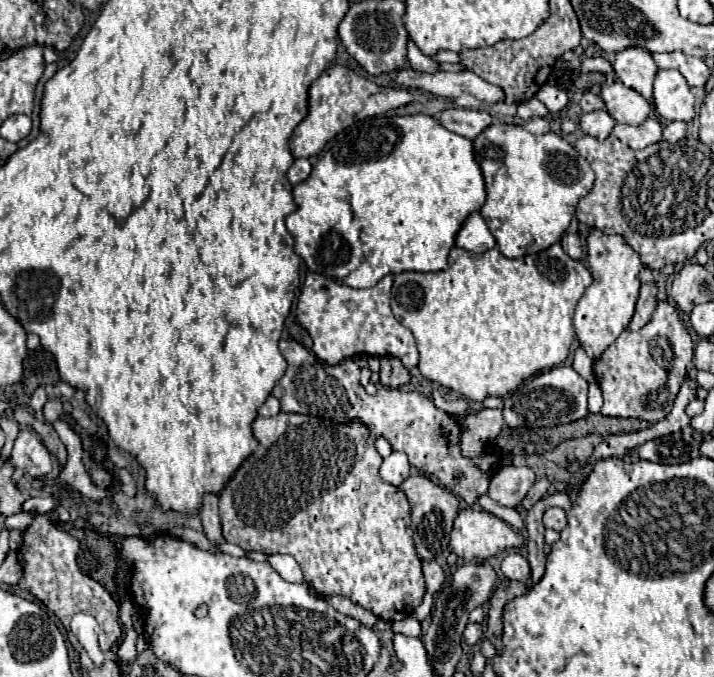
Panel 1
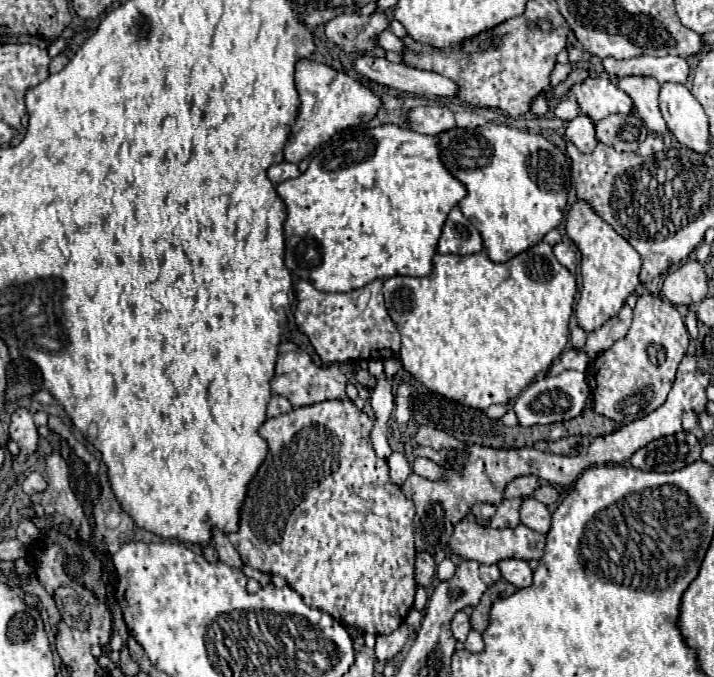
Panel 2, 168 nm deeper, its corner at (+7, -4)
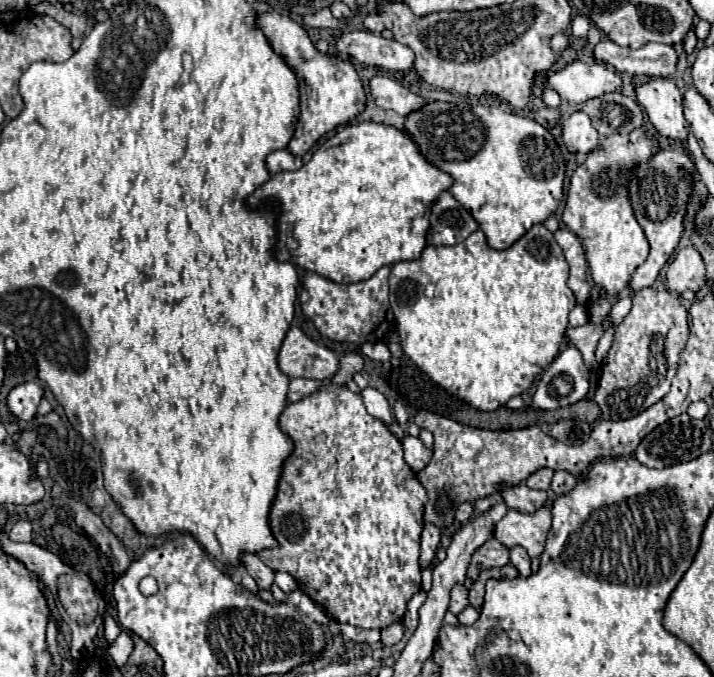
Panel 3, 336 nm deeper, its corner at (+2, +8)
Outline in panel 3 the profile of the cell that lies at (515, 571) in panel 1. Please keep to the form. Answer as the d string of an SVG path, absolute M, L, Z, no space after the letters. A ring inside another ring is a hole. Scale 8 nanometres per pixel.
M512 546L510 548L510 562L518 568L520 576L530 576L532 574L530 556L528 556L528 552L522 546Z

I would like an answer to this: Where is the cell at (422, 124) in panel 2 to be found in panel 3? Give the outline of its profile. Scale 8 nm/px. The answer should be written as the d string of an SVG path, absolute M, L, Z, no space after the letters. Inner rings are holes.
M380 74L370 78L370 94L378 108L394 110L400 116L408 116L412 110L418 110L426 104L424 98L416 96L414 92L406 90L404 86L396 84L394 80L380 76Z

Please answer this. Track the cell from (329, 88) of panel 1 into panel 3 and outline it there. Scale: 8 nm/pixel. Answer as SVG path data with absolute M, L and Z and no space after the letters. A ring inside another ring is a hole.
M268 10L268 12L258 12L254 24L262 30L262 34L270 42L272 50L278 56L282 56L284 62L298 76L302 112L300 112L300 120L296 124L296 132L288 144L288 150L296 156L304 156L326 132L334 130L340 124L346 124L348 120L354 120L364 110L366 92L364 92L362 80L350 62L320 54L314 48L306 30L298 22L294 22L286 16L280 16L274 10Z

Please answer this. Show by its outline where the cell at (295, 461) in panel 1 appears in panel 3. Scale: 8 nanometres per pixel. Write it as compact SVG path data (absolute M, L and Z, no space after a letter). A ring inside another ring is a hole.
M330 380L324 382L324 386L318 392L314 392L312 396L306 396L300 402L288 404L280 416L280 428L294 440L294 452L290 454L290 458L284 464L284 472L282 472L282 478L278 484L278 496L270 510L270 526L272 526L276 540L280 542L280 548L262 550L258 554L260 560L274 572L278 572L278 570L288 572L298 582L298 588L306 596L310 596L318 606L322 606L328 612L328 616L332 616L336 622L342 622L342 624L348 622L358 628L378 628L378 630L386 628L394 622L400 622L406 612L406 604L408 604L410 596L414 596L420 590L418 550L420 550L420 532L424 528L422 514L424 514L424 504L428 500L426 488L420 484L414 470L402 458L402 442L388 430L388 426L382 420L378 420L366 412L360 394L350 392L346 386L332 384Z

